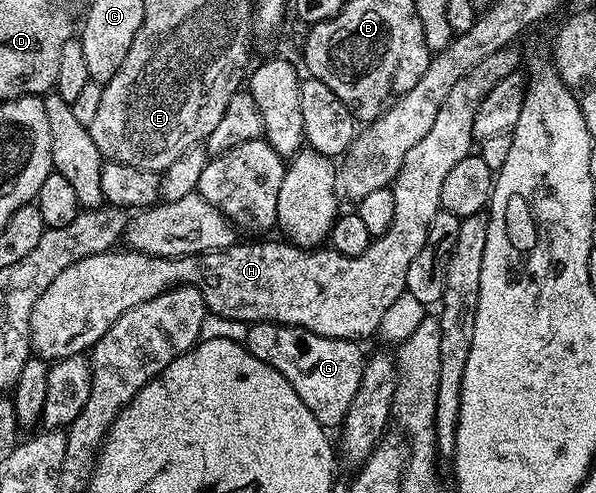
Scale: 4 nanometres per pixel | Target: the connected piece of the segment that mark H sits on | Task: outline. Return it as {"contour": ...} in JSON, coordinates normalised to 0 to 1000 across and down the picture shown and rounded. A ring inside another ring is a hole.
{"contour":[[[861,93],[839,97],[831,110],[810,118],[810,126],[804,126],[804,134],[797,134],[797,142],[777,150],[777,158],[770,158],[770,166],[763,166],[757,191],[750,191],[750,201],[743,207],[743,217],[737,221],[737,233],[730,237],[730,249],[723,254],[723,264],[716,264],[716,272],[710,272],[710,280],[703,280],[703,288],[696,288],[696,296],[690,296],[690,304],[683,304],[683,312],[676,320],[676,337],[669,345],[666,359],[659,365],[656,379],[663,394],[663,442],[656,442],[656,458],[649,458],[649,467],[641,479],[626,485],[616,499],[616,507],[609,507],[609,515],[602,515],[601,519],[569,515],[555,499],[540,499],[523,507],[500,503],[498,497],[473,491],[470,485],[466,485],[468,489],[445,487],[440,495],[409,495],[409,491],[399,491],[389,495],[384,503],[372,503],[367,511],[341,511],[334,519],[294,519],[285,523],[282,519],[248,519],[245,511],[227,511],[221,507],[208,507],[210,511],[185,507],[181,511],[168,511],[166,515],[153,515],[146,523],[139,523],[133,531],[112,540],[112,548],[106,548],[106,556],[99,556],[91,568],[82,570],[79,588],[72,588],[72,596],[65,596],[65,613],[59,613],[59,621],[52,629],[52,645],[49,647],[50,708],[77,734],[148,716],[159,702],[159,694],[166,694],[166,686],[173,686],[173,677],[180,677],[180,669],[186,669],[190,655],[208,633],[220,629],[220,621],[233,621],[233,613],[247,613],[253,604],[284,590],[285,584],[295,584],[299,576],[320,576],[337,590],[344,600],[344,623],[352,635],[381,647],[394,647],[414,659],[440,657],[441,653],[487,657],[497,665],[522,669],[529,677],[547,682],[549,686],[569,686],[570,690],[589,690],[594,694],[611,692],[611,682],[628,680],[633,673],[636,653],[643,653],[643,637],[663,615],[663,604],[669,604],[669,596],[681,592],[683,540],[690,540],[696,515],[703,515],[703,507],[710,507],[710,491],[716,491],[716,467],[723,467],[723,442],[730,442],[730,434],[742,428],[740,387],[743,385],[743,369],[750,361],[750,351],[767,331],[777,329],[780,316],[789,314],[792,300],[787,298],[795,298],[794,249],[797,247],[797,231],[804,223],[810,199],[817,199],[817,191],[824,191],[824,174],[831,174],[831,166],[844,166],[844,158],[851,158],[851,150],[869,144],[871,132],[867,132],[867,105],[864,99],[866,95]]]}

